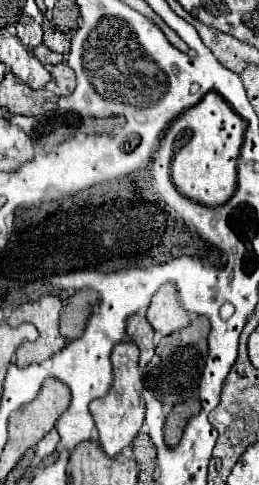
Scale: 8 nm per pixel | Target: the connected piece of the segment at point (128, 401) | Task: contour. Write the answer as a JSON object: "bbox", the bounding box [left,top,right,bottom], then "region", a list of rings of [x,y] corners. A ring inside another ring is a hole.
{"bbox":[90,342,144,456],"region":[[[120,342],[112,350],[114,382],[106,396],[92,400],[90,412],[94,416],[96,428],[100,432],[100,444],[108,456],[116,456],[126,446],[132,444],[134,436],[140,432],[144,420],[144,398],[142,398],[142,374],[138,370],[138,348],[132,342]]]}

